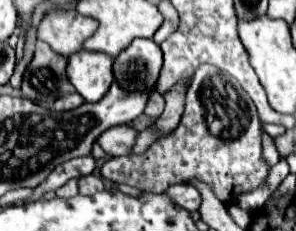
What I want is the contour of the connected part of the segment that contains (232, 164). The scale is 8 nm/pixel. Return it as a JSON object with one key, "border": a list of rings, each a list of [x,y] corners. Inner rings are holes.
{"border":[[[200,65],[186,95],[180,125],[168,137],[154,141],[142,155],[106,159],[102,177],[152,193],[164,193],[170,185],[198,177],[212,187],[222,203],[230,203],[238,195],[260,187],[268,169],[262,159],[262,123],[256,105],[234,77],[214,65]]]}

